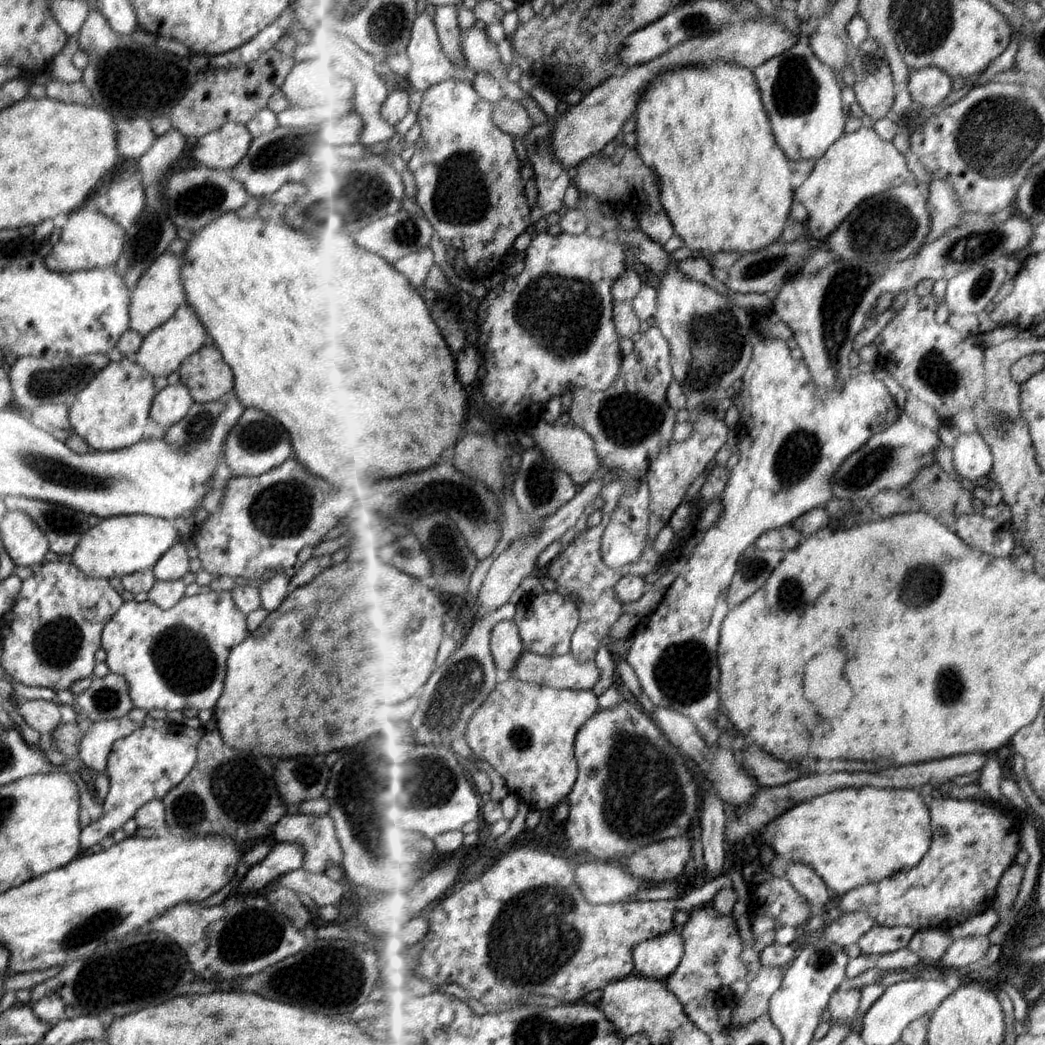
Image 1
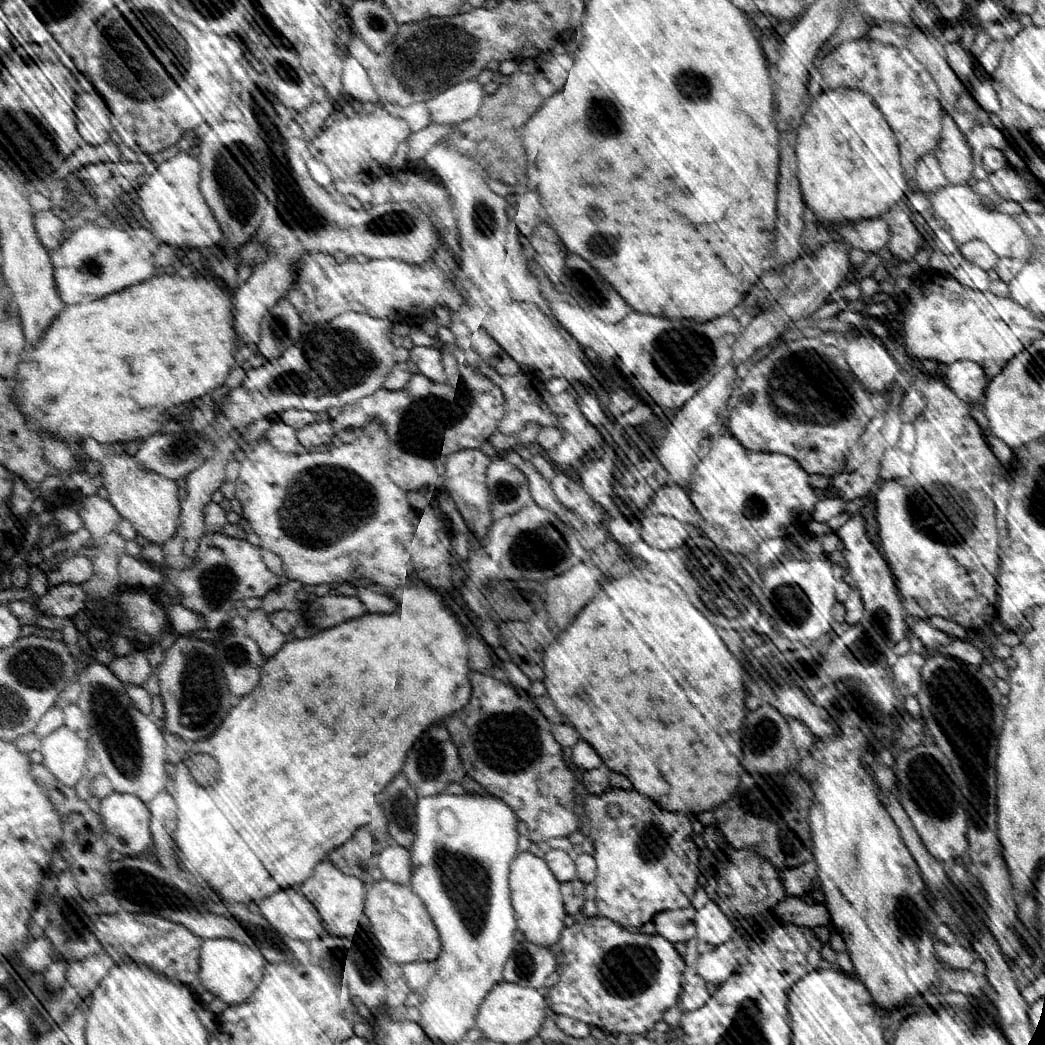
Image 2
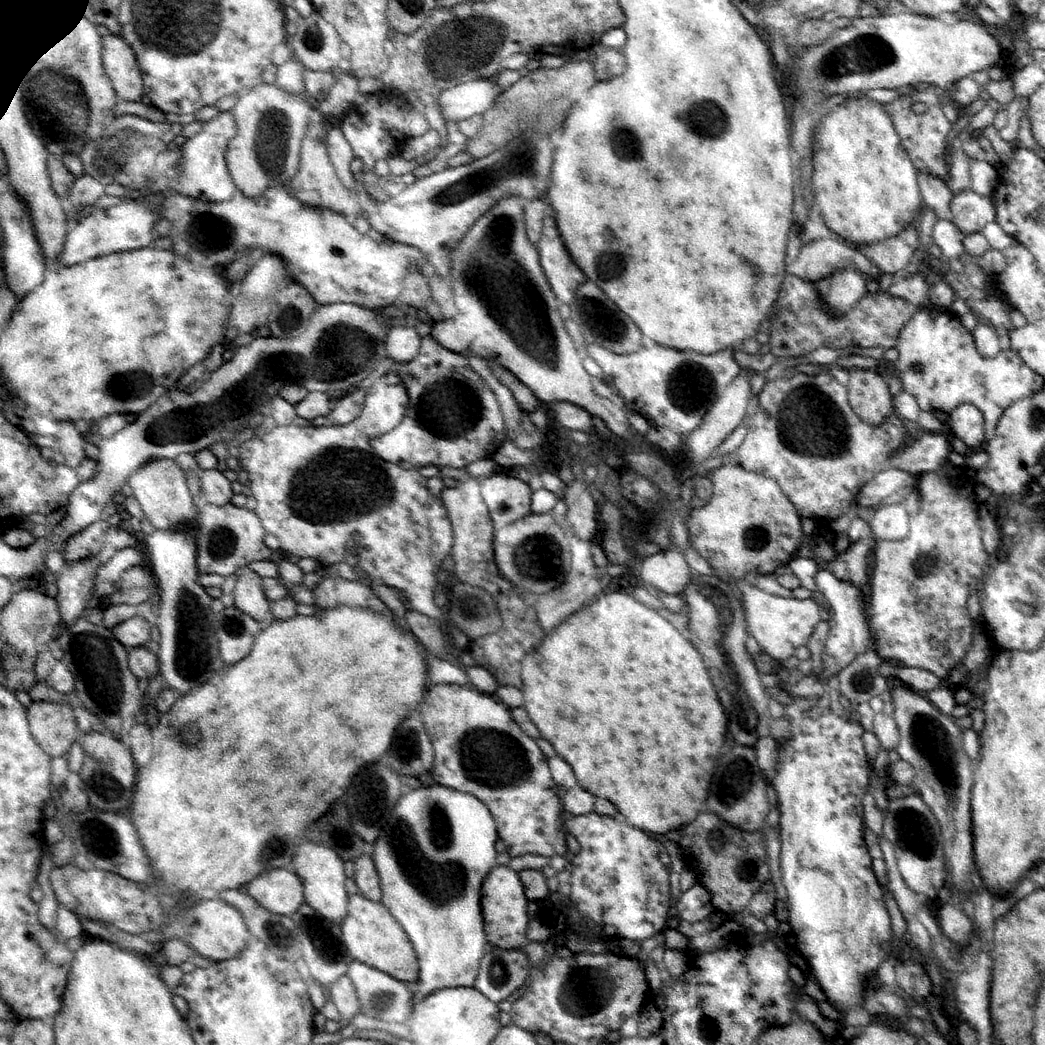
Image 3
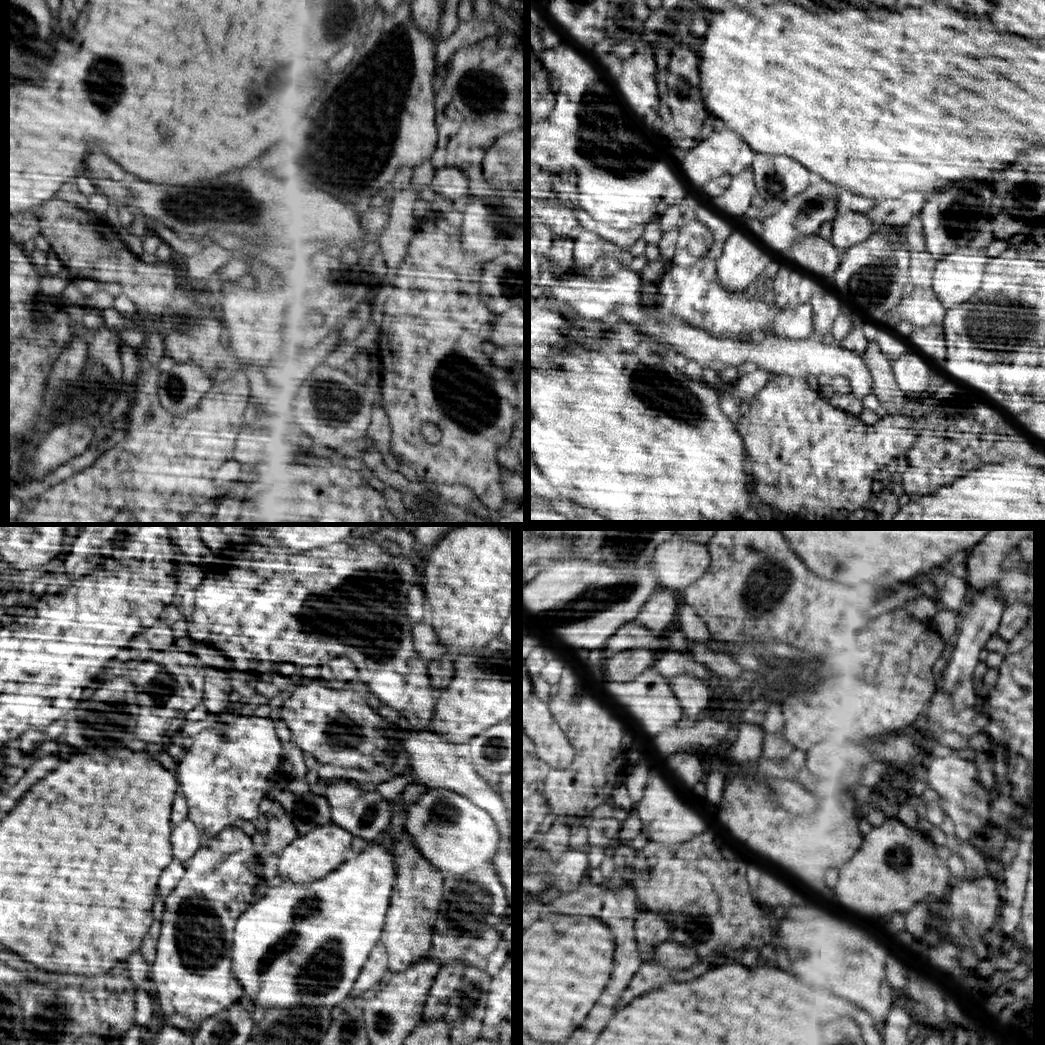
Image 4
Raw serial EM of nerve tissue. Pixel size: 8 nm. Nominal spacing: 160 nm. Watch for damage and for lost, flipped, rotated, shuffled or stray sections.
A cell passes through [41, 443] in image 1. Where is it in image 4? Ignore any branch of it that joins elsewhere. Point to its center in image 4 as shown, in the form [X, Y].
[303, 945]

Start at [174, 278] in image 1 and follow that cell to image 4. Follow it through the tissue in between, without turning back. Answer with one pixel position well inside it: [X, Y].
[428, 1044]

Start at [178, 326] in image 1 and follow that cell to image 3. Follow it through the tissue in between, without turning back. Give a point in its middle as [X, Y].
[320, 869]

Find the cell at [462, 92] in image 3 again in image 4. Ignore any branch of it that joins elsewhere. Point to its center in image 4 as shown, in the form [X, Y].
[252, 317]

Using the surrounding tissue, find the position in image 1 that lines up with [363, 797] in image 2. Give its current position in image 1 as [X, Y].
[262, 378]

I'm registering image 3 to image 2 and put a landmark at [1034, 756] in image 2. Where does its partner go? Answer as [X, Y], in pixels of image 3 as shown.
[1011, 807]

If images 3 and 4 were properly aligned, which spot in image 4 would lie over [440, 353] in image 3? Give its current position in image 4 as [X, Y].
[445, 141]

